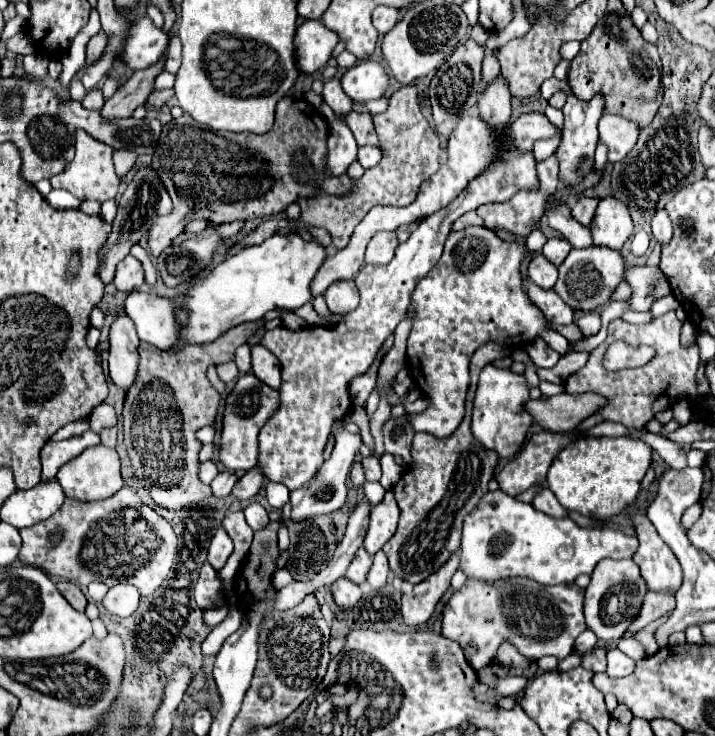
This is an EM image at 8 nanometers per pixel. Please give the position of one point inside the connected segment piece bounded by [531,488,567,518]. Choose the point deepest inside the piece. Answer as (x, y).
(545, 501)

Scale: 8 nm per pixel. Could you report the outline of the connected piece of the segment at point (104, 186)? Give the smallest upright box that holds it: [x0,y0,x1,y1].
[49,132,121,204]

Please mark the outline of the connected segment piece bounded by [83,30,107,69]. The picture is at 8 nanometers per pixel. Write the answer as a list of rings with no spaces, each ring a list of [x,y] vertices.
[[[100,30],[95,36],[93,36],[87,44],[86,48],[86,62],[83,69],[87,64],[91,64],[99,59],[99,55],[102,54],[107,44],[107,37],[105,33]]]

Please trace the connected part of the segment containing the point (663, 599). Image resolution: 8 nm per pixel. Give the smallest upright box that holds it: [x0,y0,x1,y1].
[627,592,675,632]

